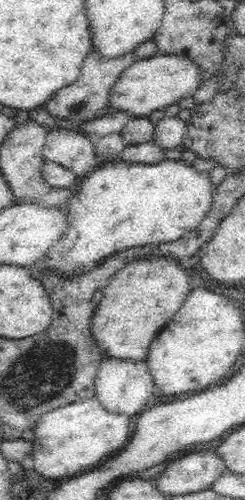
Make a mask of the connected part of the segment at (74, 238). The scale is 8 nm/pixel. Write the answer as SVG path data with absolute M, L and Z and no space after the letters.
M166 158L157 161L156 163L149 164L125 164L118 162L104 163L96 171L80 178L68 189L68 195L65 204L60 207L63 213L63 230L61 234L56 238L56 241L48 248L48 251L43 253L41 258L38 258L35 262L32 262L27 268L28 277L32 281L41 281L48 275L56 277L59 281L68 281L76 279L76 277L84 276L86 273L90 273L92 269L96 269L98 265L103 264L108 260L108 257L116 255L116 253L123 252L126 249L135 248L138 246L148 244L163 244L169 241L174 241L179 237L182 237L187 231L194 229L205 216L208 211L211 202L212 185L208 178L207 173L198 173L193 166L185 166L181 161L168 160Z

